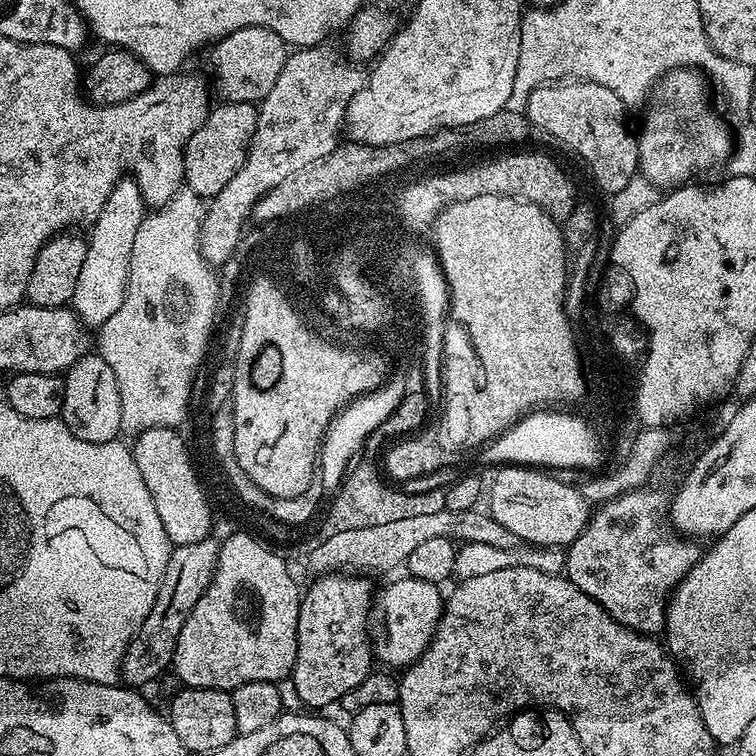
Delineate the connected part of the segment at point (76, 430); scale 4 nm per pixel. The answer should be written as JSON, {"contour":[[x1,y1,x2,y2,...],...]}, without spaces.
{"contour":[[85,354,62,376,64,397,59,419,82,442,110,442,122,432,122,398,118,394,118,382,114,370,106,366,99,354]]}

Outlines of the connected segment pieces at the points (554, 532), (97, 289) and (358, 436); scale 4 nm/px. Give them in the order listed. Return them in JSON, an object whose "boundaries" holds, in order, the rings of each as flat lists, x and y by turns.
{"boundaries":[[[503,465,495,472,488,512,502,526,520,536,523,543,535,547,566,548,588,524,592,505,579,487,568,486,551,473,523,465]],[[122,178,114,190,110,190,102,210,91,223,92,233,86,236,86,258,78,273,70,305,85,328,99,329,117,312,118,306,122,306,130,274,130,254,134,254,134,234,138,234,138,226,142,226,145,215,146,205,135,180]],[[400,375,392,376,388,384,380,390,361,395,344,406,335,419,328,424,327,434,321,444,320,466,325,491,334,492,340,487,341,481,347,475,351,462,362,446,364,440,378,427,380,427,405,401,408,390,408,381]]]}

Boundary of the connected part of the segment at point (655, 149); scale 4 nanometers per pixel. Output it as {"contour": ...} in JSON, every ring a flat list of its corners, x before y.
{"contour":[[675,68,656,83,650,96,650,103,643,109,644,121,640,124,640,136,638,132,636,140,640,159,639,175,647,178,648,183,656,189,671,190,687,185,693,178,699,177,696,176,699,172,708,172,719,164,721,167,731,156,734,147,733,133,731,131,728,133,728,128,724,125,725,117,723,115,720,117,708,105,708,88,710,89,710,84,704,73,694,68]]}

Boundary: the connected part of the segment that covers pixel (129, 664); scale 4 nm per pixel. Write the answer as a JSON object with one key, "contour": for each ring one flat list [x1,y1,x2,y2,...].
{"contour":[[209,538,202,542,178,544,168,555,166,570,160,579,158,594,154,598,154,606,150,614,146,614,146,622,132,636,126,646,124,657,120,660,119,679,127,687,143,689,143,684,156,680,164,671,173,667,178,646,178,634,182,634,182,626,186,626,186,618,198,604,198,598,210,586,216,573,216,563,220,557,220,544]]}

